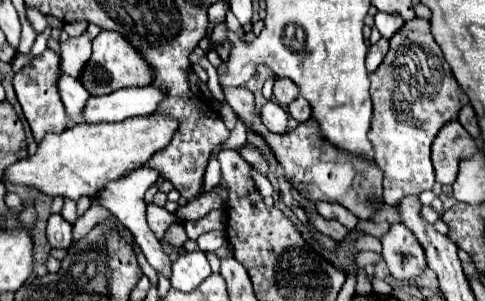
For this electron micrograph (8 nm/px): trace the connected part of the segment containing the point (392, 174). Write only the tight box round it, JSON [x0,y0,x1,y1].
[368,18,468,206]

